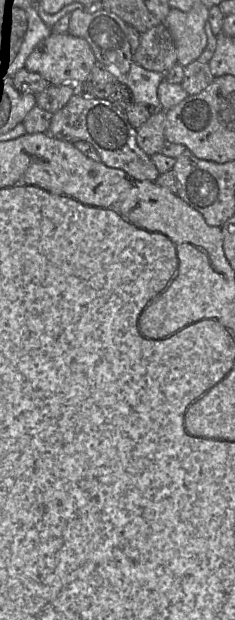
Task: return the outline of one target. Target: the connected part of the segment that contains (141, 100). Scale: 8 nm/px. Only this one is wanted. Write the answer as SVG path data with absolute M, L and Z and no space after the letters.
M133 61L129 72L120 77L120 81L130 89L134 103L161 109L157 90L165 79L165 73L146 70Z

